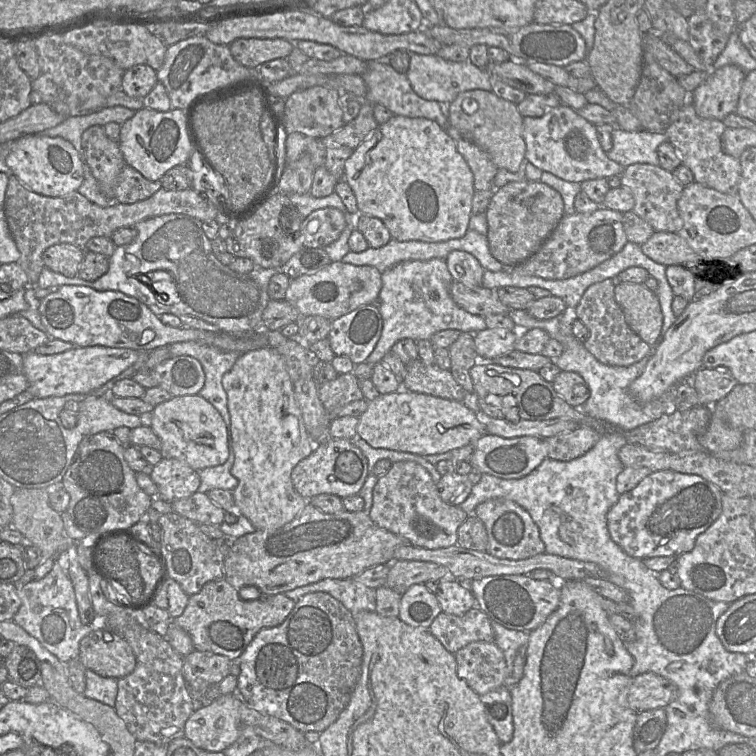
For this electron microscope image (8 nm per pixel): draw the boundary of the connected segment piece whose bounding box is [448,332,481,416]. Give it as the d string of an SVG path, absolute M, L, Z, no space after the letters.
M461 332L457 340L448 347L448 351L451 363L449 371L454 380L466 391L462 404L477 416L481 416L478 396L474 392L469 374L470 369L479 362L472 334Z

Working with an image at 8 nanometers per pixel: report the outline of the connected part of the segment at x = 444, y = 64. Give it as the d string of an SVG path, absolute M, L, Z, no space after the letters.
M409 52L410 63L405 73L413 91L421 98L436 101L439 104L449 104L460 93L469 90L491 91L489 74L485 69L478 68L468 59L463 62L451 62L437 55L421 55Z

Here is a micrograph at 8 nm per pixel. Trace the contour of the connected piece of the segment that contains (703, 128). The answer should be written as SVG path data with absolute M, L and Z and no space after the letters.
M687 103L677 114L664 134L679 155L682 165L688 167L697 183L719 192L737 196L741 179L740 160L723 150L722 134L727 127L722 121L699 117L692 103Z

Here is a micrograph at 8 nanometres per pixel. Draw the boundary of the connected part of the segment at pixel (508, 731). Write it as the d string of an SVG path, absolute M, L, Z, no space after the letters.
M504 685L480 695L488 722L501 743L511 741L514 733L512 700L509 688Z

